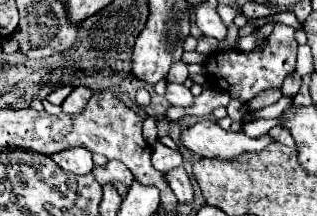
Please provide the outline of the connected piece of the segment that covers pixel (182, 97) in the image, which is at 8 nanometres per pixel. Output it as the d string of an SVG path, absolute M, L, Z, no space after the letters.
M169 82L165 98L171 106L191 106L193 104L193 94L183 84L171 84Z

